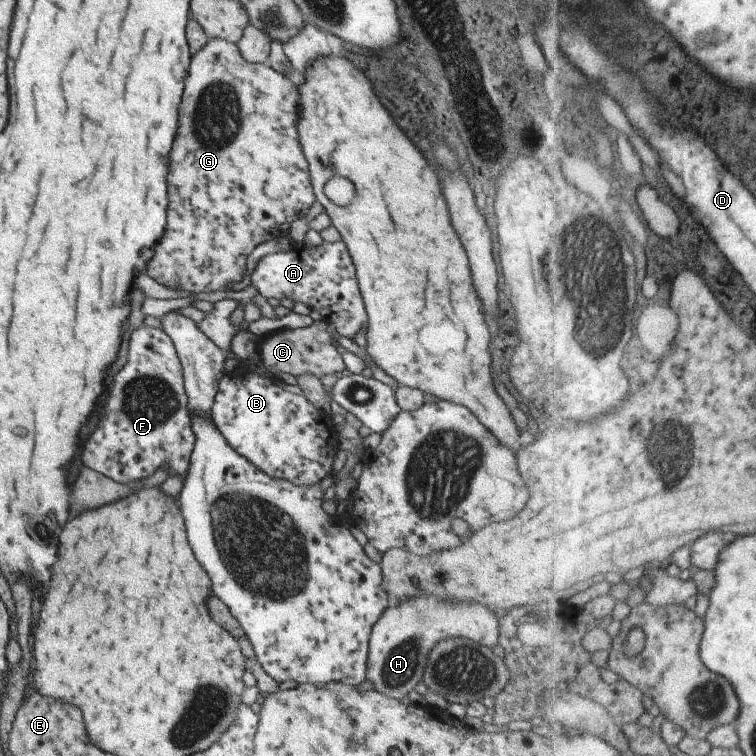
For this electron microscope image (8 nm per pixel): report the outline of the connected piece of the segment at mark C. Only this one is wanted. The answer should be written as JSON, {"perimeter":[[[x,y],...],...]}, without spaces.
{"perimeter":[[[315,320],[311,325],[298,330],[280,329],[260,336],[260,362],[272,375],[288,380],[296,380],[302,375],[314,375],[324,378],[326,374],[336,376],[345,369],[342,355],[334,344],[332,335],[328,332],[327,322]]]}

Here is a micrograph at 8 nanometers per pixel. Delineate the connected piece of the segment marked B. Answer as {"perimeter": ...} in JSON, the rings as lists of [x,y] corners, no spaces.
{"perimeter":[[[242,368],[227,373],[219,384],[211,419],[236,452],[271,477],[313,485],[333,470],[329,413],[312,406],[303,394],[282,387],[278,378],[263,378]]]}

